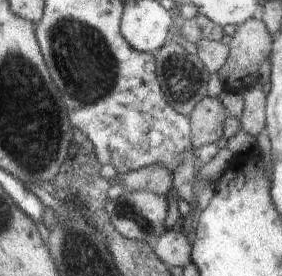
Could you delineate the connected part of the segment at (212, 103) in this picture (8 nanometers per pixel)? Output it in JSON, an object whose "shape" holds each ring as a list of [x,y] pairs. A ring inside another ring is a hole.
{"shape":[[[207,96],[200,100],[189,116],[193,147],[198,150],[206,144],[217,143],[222,138],[227,116],[218,98]]]}

